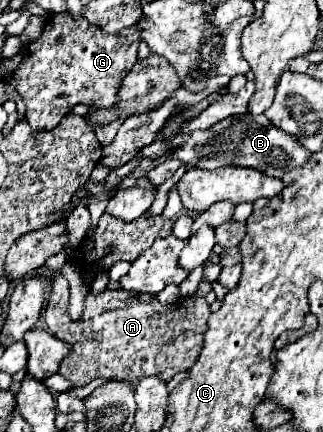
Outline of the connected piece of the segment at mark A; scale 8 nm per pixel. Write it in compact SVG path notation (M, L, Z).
M56 276L44 308L44 320L58 340L72 346L72 352L60 362L58 374L72 380L74 386L84 386L86 374L130 382L140 382L146 376L170 380L174 374L188 370L196 362L202 332L210 318L210 306L202 296L186 296L174 304L160 304L158 298L142 302L126 290L104 290L96 296L88 292L80 320L70 318L68 304L68 282L62 276Z

